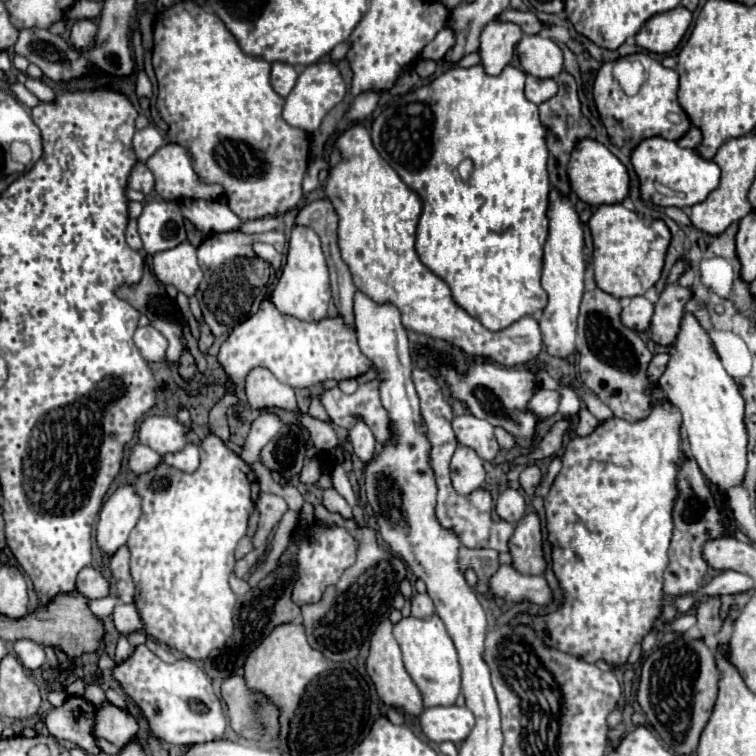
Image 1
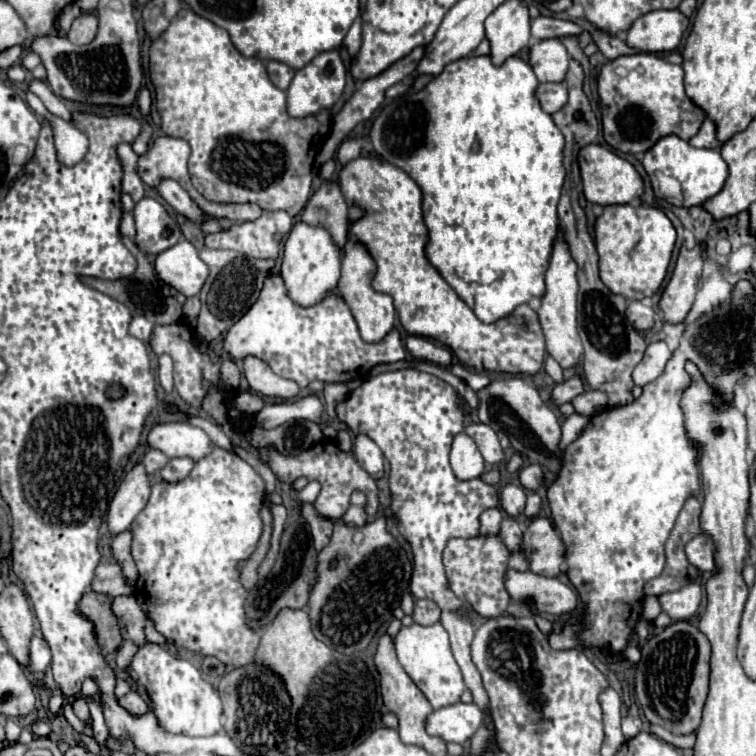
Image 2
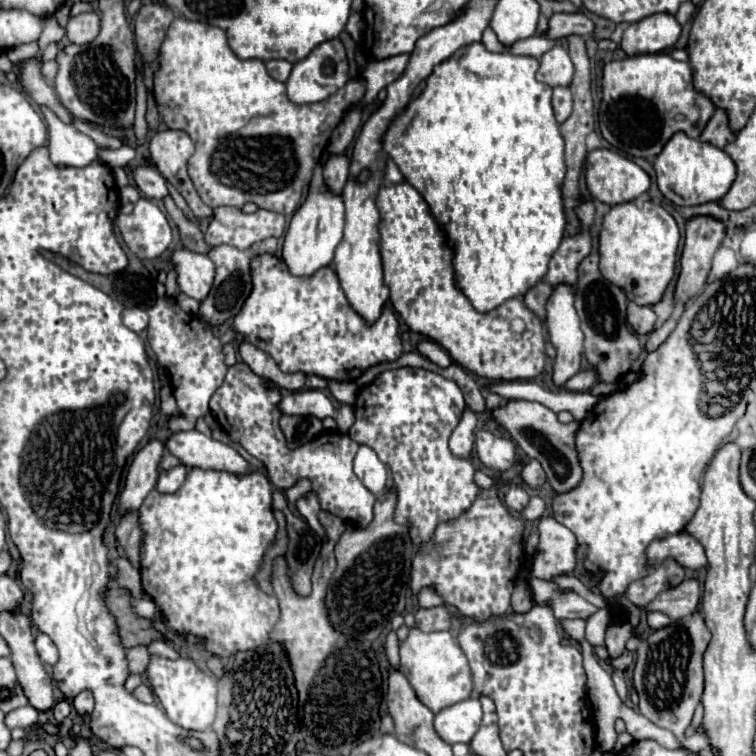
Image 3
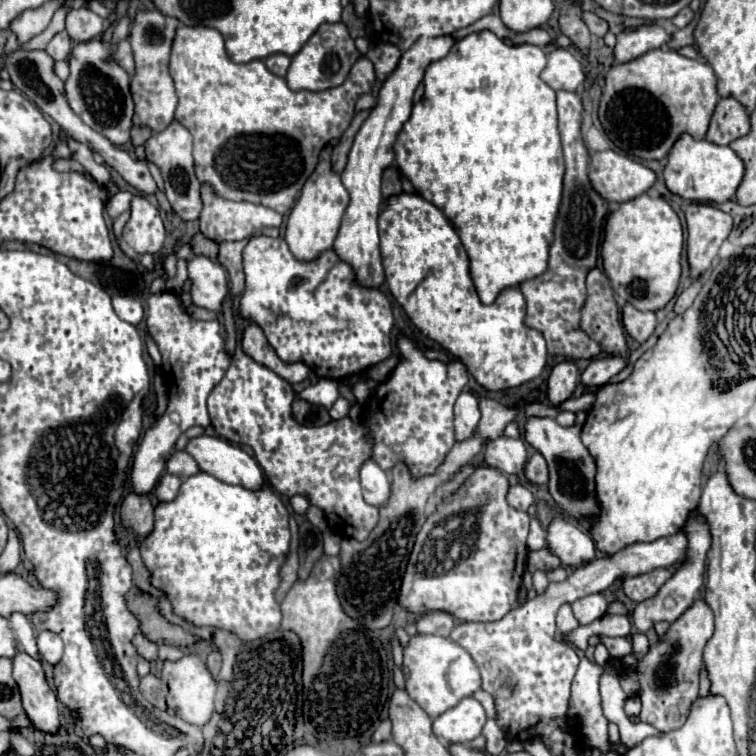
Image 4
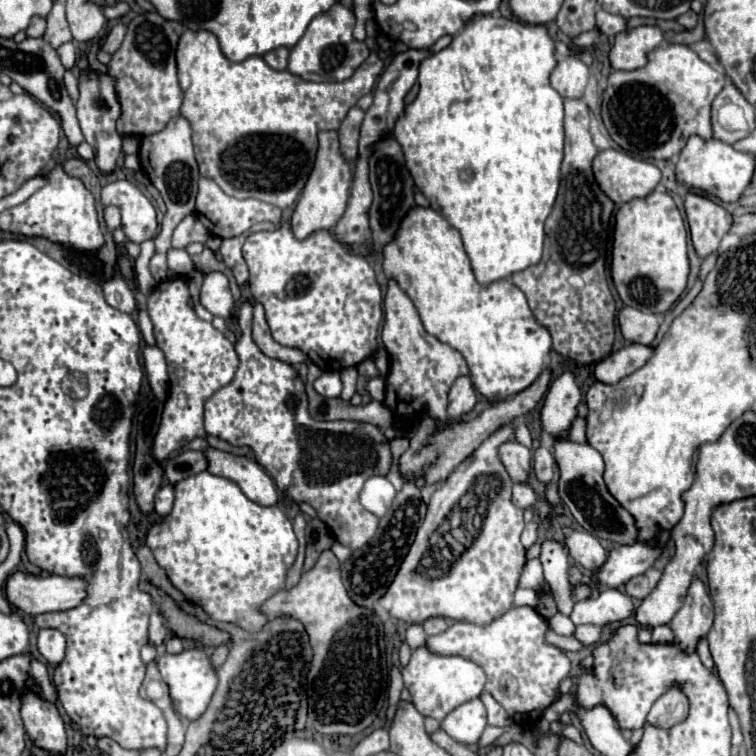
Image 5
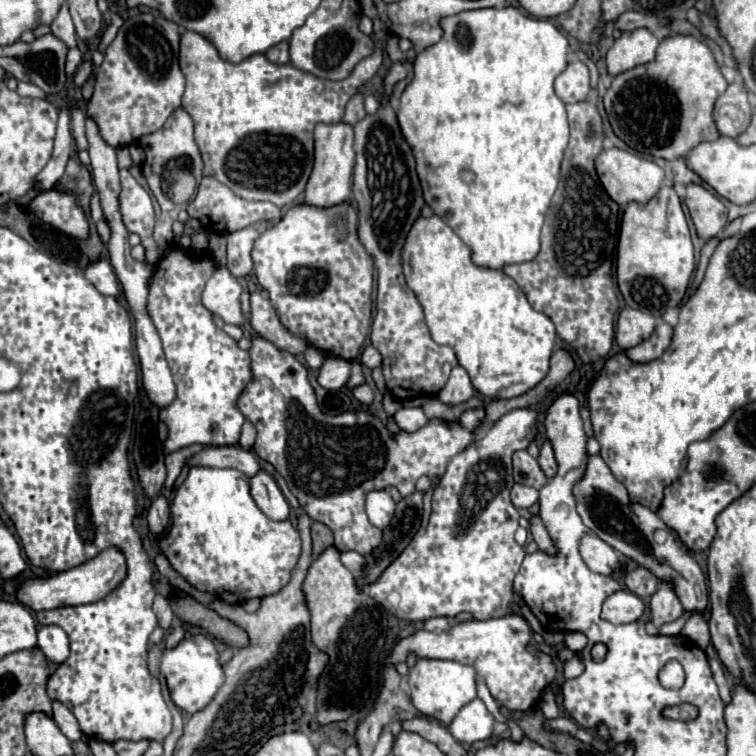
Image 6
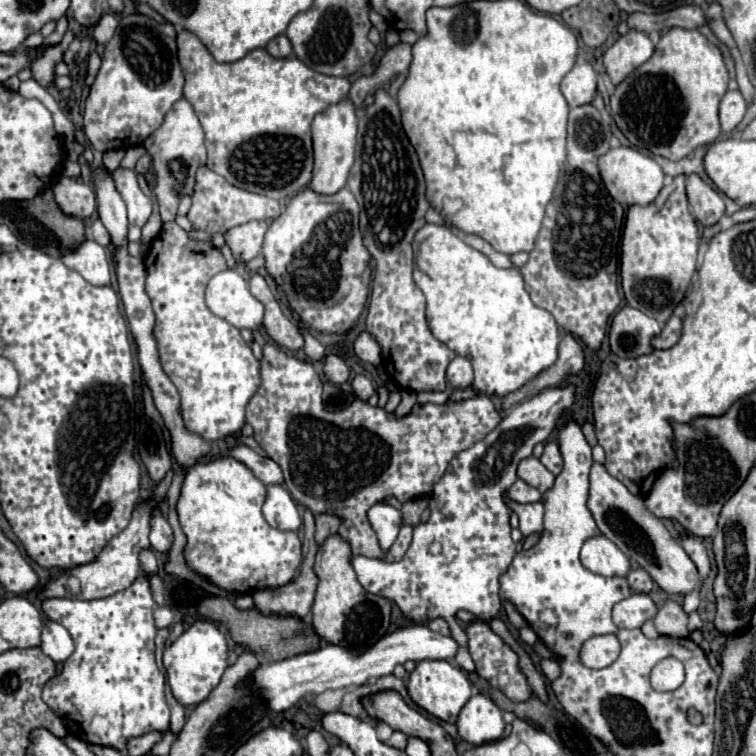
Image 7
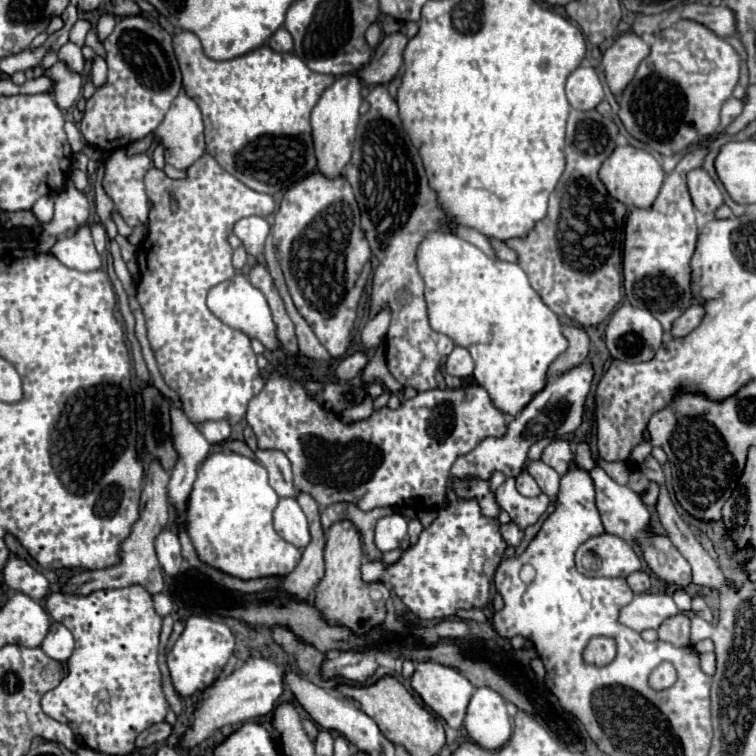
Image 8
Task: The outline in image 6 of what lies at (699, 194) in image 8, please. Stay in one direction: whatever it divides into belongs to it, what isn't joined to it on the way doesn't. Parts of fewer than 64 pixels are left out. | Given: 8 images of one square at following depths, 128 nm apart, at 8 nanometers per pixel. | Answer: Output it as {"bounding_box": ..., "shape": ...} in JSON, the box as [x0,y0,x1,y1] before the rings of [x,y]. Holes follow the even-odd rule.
{"bounding_box":[686,184,728,240],"shape":[[[700,184],[686,186],[686,206],[690,210],[696,232],[702,240],[708,240],[720,232],[722,226],[728,224],[728,210],[718,196],[708,192]]]}

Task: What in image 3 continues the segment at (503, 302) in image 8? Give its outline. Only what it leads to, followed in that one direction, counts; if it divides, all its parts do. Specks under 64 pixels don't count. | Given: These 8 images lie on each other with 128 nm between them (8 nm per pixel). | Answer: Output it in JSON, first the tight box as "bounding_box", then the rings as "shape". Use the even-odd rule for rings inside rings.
{"bounding_box":[376,182,546,382],"shape":[[[408,182],[382,186],[376,198],[376,206],[380,210],[380,254],[384,264],[384,284],[390,288],[390,302],[400,314],[400,318],[406,322],[406,326],[446,348],[454,362],[458,362],[462,368],[466,368],[476,376],[494,382],[536,378],[546,364],[544,326],[540,334],[540,320],[524,306],[524,302],[520,298],[512,298],[500,304],[500,308],[494,308],[492,312],[484,312],[484,314],[476,312],[476,308],[470,304],[466,294],[456,286],[456,272],[452,266],[454,250],[446,242],[444,230],[432,216],[426,200]],[[514,318],[524,320],[526,330],[522,334],[510,332],[510,322]]]}

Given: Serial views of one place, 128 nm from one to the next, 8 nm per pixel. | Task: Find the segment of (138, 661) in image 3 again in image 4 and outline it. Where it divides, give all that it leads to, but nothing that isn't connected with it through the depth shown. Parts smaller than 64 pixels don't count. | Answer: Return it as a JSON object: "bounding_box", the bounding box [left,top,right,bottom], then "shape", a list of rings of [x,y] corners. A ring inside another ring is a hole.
{"bounding_box":[134,632,158,660],"shape":[[[138,632],[134,636],[134,646],[138,648],[138,654],[144,656],[144,658],[148,658],[148,660],[156,660],[158,658],[158,644],[148,640],[142,632]]]}

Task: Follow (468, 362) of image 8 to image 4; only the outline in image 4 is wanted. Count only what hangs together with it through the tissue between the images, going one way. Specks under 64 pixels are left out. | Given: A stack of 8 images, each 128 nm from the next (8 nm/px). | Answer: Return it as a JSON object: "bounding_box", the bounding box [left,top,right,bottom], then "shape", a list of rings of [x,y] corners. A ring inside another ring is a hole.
{"bounding_box":[454,390,480,442],"shape":[[[462,390],[456,404],[454,404],[454,428],[456,428],[456,440],[462,442],[472,436],[480,420],[478,410],[478,398],[470,390]]]}

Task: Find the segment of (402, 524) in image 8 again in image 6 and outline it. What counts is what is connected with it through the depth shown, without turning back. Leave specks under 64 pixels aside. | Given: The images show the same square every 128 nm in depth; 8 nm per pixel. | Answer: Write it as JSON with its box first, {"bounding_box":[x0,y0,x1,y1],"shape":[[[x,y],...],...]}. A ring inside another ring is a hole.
{"bounding_box":[366,490,394,530],"shape":[[[386,490],[368,492],[368,496],[366,496],[366,514],[368,514],[368,520],[376,528],[384,530],[392,520],[392,512],[394,512],[394,500],[390,498],[390,494]]]}

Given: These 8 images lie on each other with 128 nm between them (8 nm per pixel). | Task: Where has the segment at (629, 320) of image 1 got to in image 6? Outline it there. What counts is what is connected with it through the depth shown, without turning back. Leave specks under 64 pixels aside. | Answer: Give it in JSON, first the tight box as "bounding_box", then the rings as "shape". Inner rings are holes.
{"bounding_box":[616,308,656,350],"shape":[[[624,308],[616,322],[616,342],[622,350],[630,350],[648,340],[656,328],[656,318],[634,308]]]}

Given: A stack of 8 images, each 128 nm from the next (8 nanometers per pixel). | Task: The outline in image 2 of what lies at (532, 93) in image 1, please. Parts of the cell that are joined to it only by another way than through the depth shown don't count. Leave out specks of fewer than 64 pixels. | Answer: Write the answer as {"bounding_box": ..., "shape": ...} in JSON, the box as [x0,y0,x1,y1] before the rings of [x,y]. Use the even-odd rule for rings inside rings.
{"bounding_box":[538,84,568,114],"shape":[[[540,84],[538,86],[538,98],[542,104],[542,110],[548,114],[558,112],[568,102],[568,90],[564,84]]]}

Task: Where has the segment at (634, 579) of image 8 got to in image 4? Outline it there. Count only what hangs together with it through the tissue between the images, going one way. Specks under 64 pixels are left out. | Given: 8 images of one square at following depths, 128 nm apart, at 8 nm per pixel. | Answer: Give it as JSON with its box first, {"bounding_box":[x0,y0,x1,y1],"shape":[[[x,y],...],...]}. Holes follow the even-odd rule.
{"bounding_box":[622,568,672,602],"shape":[[[656,568],[656,570],[648,572],[648,574],[626,578],[622,588],[624,588],[624,594],[632,602],[642,602],[642,600],[652,598],[670,576],[672,576],[672,572],[668,568]]]}

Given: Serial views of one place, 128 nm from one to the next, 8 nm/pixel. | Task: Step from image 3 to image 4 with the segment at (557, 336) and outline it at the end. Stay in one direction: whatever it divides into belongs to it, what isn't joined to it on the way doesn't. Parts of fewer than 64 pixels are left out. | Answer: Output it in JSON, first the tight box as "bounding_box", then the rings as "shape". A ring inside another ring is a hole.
{"bounding_box":[548,360,578,406],"shape":[[[566,360],[562,364],[556,364],[552,368],[552,374],[548,378],[548,400],[552,406],[560,406],[562,402],[566,402],[578,384],[578,368],[574,362]]]}

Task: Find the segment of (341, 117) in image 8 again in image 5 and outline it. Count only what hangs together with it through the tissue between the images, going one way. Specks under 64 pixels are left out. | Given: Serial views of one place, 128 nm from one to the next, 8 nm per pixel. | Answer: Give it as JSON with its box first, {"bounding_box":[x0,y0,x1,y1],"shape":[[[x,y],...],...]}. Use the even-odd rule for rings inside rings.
{"bounding_box":[292,130,352,240],"shape":[[[324,130],[324,132],[320,132],[318,142],[320,142],[320,146],[318,146],[314,168],[310,172],[310,178],[302,190],[302,196],[300,196],[294,216],[292,216],[292,230],[294,230],[296,238],[300,238],[300,240],[322,228],[332,230],[336,226],[336,222],[340,220],[340,216],[344,214],[348,198],[350,198],[352,168],[350,168],[348,160],[344,158],[344,154],[340,152],[338,132]]]}

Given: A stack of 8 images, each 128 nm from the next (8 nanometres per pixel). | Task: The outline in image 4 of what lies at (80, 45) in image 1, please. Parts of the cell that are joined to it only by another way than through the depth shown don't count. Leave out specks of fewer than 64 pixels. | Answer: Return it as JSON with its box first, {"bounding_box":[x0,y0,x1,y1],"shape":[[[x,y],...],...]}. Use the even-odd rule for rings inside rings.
{"bounding_box":[66,8,104,42],"shape":[[[72,8],[66,16],[66,30],[74,42],[88,42],[104,32],[104,20],[88,8]]]}

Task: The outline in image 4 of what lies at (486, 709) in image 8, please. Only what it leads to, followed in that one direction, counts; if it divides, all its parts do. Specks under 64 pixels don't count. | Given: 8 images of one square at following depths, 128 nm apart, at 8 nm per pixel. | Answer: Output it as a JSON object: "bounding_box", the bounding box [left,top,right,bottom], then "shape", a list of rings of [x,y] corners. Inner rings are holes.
{"bounding_box":[434,696,486,744],"shape":[[[468,696],[434,720],[434,734],[444,742],[468,744],[470,740],[480,736],[484,722],[486,712],[482,704],[476,698]]]}

